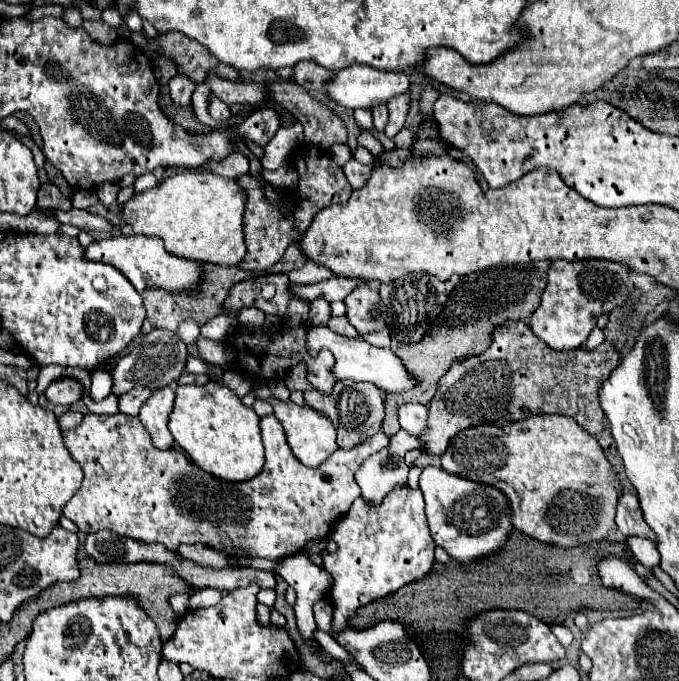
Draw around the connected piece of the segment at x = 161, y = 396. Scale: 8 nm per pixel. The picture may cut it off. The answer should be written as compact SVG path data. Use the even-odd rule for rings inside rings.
M166 386L154 392L142 404L140 416L138 416L146 426L146 430L150 432L154 446L158 446L160 450L168 450L174 444L174 438L168 430L168 418L174 406L174 392L176 392L176 386Z

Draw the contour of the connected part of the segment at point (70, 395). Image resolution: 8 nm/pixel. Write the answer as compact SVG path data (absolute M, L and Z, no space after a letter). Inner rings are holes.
M60 378L56 382L52 382L46 390L46 398L52 402L52 404L74 404L76 400L80 400L80 394L82 394L82 388L76 380L72 378Z

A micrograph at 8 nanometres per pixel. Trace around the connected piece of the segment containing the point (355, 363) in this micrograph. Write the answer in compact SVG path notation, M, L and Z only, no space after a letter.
M306 326L306 350L308 354L316 354L322 348L330 350L336 358L332 372L336 374L338 380L344 378L352 378L352 380L362 380L362 382L372 382L376 384L380 390L386 392L400 392L400 390L410 390L416 382L414 378L408 376L402 360L390 350L390 348L378 348L368 344L362 338L344 338L336 332L332 332L328 326Z

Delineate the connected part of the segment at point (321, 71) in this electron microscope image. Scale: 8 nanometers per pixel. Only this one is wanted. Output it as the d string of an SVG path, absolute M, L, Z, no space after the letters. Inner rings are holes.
M298 62L294 66L294 80L312 92L320 92L328 84L330 76L332 76L330 70L316 66L314 62Z

